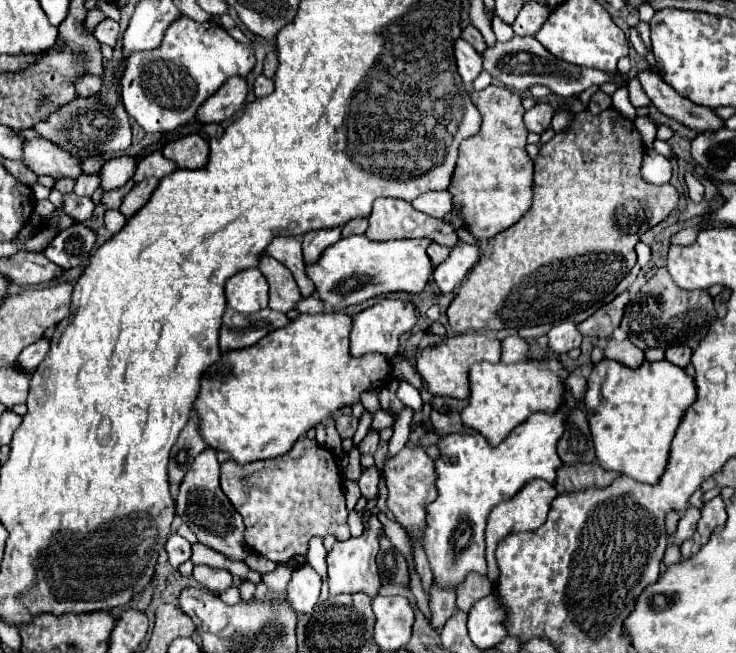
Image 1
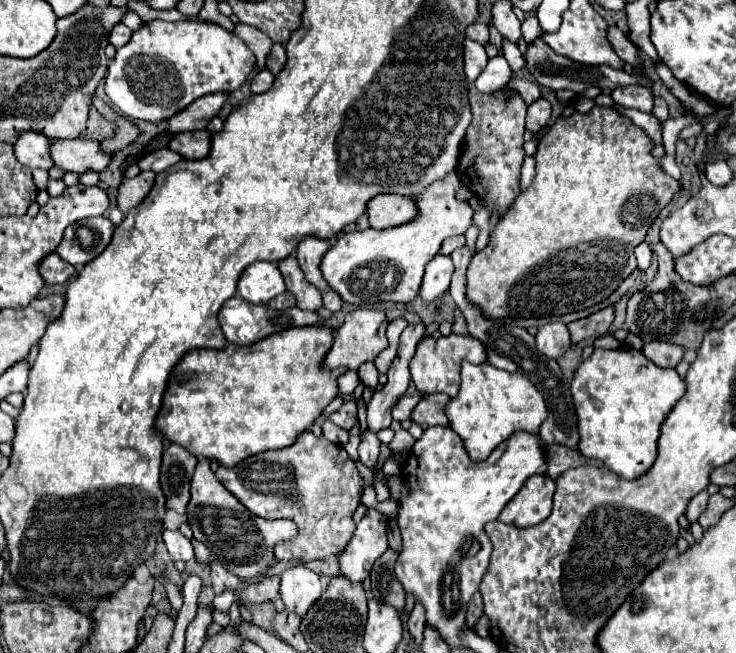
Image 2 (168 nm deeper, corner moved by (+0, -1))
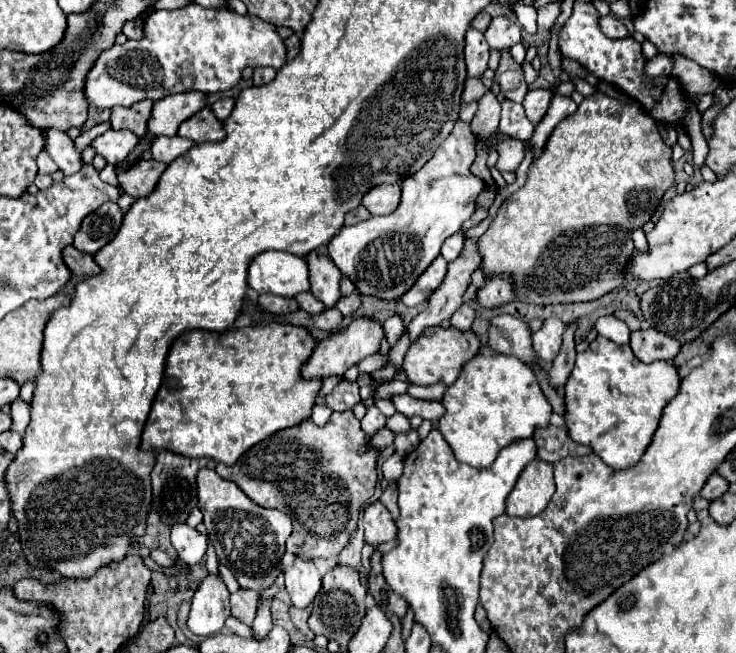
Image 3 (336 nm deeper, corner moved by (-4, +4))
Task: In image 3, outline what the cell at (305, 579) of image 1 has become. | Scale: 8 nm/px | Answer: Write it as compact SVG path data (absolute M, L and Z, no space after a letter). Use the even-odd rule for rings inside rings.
M298 557L294 565L286 569L284 577L286 577L286 591L292 599L292 605L300 609L308 607L322 587L322 575L316 569L314 561L310 559Z

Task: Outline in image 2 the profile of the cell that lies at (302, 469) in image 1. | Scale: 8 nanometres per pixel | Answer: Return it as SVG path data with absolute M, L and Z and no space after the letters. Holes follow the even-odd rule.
M312 430L302 432L288 448L248 456L236 468L220 466L216 478L256 516L266 520L290 518L296 522L298 536L274 548L278 560L310 562L336 556L354 534L356 524L352 516L360 504L364 480L344 446L328 442L324 436L314 436Z

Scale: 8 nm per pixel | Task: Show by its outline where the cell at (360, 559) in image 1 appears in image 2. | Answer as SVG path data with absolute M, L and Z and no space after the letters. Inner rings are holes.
M368 508L366 516L358 522L352 540L340 554L340 574L348 576L352 582L362 582L372 564L388 550L386 542L386 522L388 518L374 508Z

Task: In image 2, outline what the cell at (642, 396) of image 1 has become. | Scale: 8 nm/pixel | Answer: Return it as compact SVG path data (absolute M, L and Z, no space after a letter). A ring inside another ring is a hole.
M596 348L574 372L570 386L578 416L578 452L602 460L618 476L640 478L656 460L660 424L684 396L686 382L672 368L656 368L634 348Z

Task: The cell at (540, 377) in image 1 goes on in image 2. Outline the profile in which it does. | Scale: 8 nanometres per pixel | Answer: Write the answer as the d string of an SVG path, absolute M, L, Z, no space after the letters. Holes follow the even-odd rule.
M464 362L460 392L446 404L446 416L450 420L450 428L462 438L470 460L482 462L500 442L508 440L514 432L522 430L528 434L538 434L538 428L548 414L542 394L526 376L498 370L488 362L478 366Z

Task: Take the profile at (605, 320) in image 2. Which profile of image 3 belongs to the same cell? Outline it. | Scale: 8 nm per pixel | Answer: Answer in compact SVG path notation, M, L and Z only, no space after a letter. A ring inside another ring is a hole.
M572 321L566 331L564 331L564 343L562 343L562 349L558 353L558 357L554 359L554 365L552 369L548 371L550 373L550 383L554 387L562 387L566 383L566 377L572 373L572 367L574 367L574 357L576 357L576 351L574 351L574 331L576 331L576 321Z

